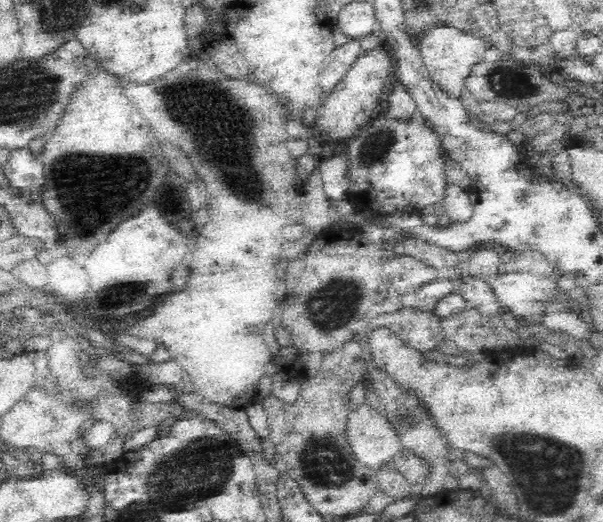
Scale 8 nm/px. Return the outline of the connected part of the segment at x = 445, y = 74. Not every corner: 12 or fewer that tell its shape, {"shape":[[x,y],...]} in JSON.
{"shape":[[438,24],[415,43],[429,77],[449,98],[464,98],[486,42]]}

